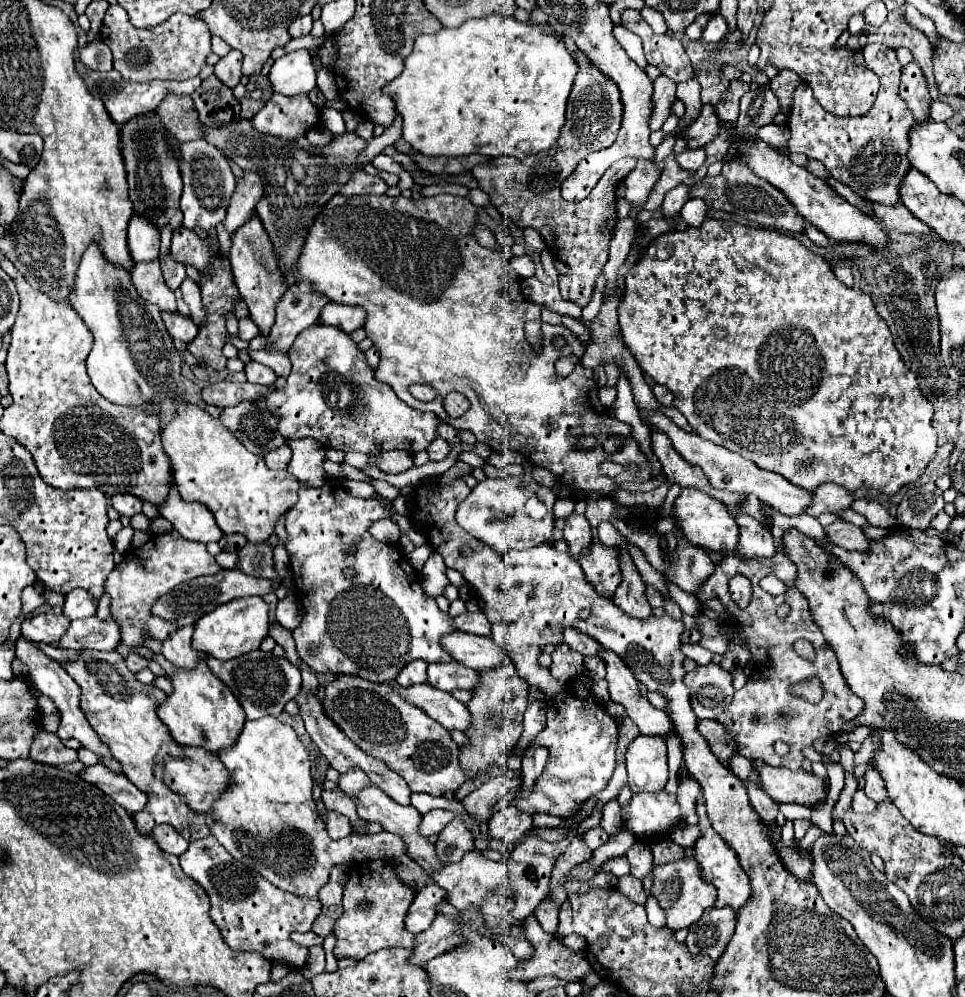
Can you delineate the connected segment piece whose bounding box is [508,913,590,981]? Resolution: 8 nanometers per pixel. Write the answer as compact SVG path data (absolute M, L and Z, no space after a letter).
M530 913L524 921L522 921L522 931L524 931L524 937L530 939L530 945L534 945L534 957L530 957L530 961L518 961L518 965L514 969L510 969L508 977L510 979L522 979L522 981L532 981L536 977L542 977L542 975L554 975L562 981L584 981L588 977L588 957L584 953L574 953L570 951L564 943L560 943L558 939L554 939L552 935L544 933L542 925L538 923L536 919L536 913Z

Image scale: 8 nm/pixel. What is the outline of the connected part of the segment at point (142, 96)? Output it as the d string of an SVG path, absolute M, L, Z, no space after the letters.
M90 71L90 73L82 73L86 77L86 83L90 87L90 91L94 95L98 95L104 105L106 105L106 111L110 113L110 117L118 123L119 129L126 121L130 121L132 117L136 115L142 115L142 113L154 113L156 107L162 103L162 99L170 93L174 95L192 95L194 89L198 89L198 85L202 83L200 77L192 77L192 79L186 79L186 81L146 81L146 83L128 83L120 77L118 71L108 71L108 73L102 73L102 71Z

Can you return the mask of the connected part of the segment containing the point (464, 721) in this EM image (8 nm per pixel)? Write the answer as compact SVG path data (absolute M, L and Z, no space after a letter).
M396 681L394 687L416 707L426 711L434 721L438 721L448 731L466 731L470 727L470 711L464 703L454 699L446 691L438 691L428 683L412 685L402 689Z

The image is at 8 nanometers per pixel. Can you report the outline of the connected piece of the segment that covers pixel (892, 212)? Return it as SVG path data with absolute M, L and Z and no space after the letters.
M874 203L874 213L882 219L884 225L888 225L888 229L898 229L902 233L916 237L926 237L932 231L926 223L918 221L918 217L914 217L902 203L896 207L884 207Z

